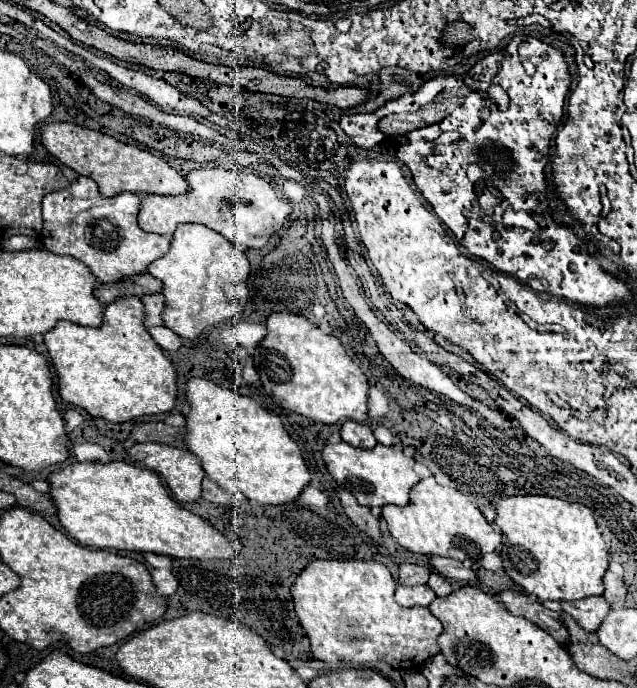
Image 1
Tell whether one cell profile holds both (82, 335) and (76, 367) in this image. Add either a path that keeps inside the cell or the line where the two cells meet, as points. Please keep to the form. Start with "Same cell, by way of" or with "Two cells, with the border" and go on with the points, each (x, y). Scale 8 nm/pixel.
Same cell, by way of (70, 338)

